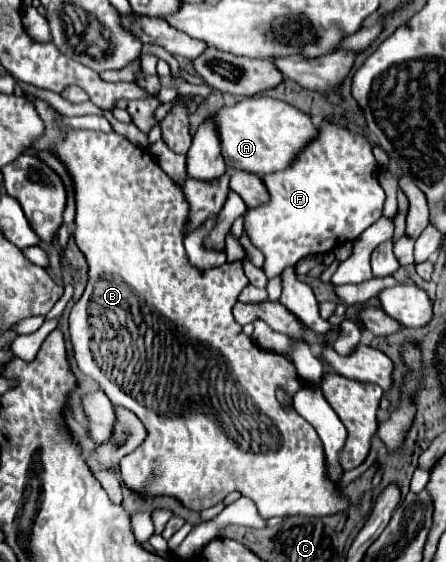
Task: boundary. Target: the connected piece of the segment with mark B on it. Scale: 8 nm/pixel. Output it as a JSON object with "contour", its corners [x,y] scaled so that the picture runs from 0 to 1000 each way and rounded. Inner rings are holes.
{"contour":[[[58,169],[58,176],[67,183],[76,183],[90,212],[103,219],[103,233],[94,240],[94,247],[76,251],[76,269],[112,269],[121,279],[130,279],[152,311],[161,315],[166,326],[166,358],[170,358],[170,407],[166,407],[166,429],[175,436],[175,443],[188,450],[193,464],[197,464],[197,504],[193,514],[184,521],[184,528],[166,539],[161,553],[157,553],[157,603],[161,603],[161,617],[166,617],[166,635],[170,646],[179,653],[184,664],[211,671],[224,689],[233,692],[233,699],[247,706],[251,717],[274,721],[291,731],[300,731],[309,738],[309,746],[327,756],[332,763],[332,778],[327,785],[287,813],[274,817],[274,856],[278,867],[291,870],[296,877],[314,881],[314,884],[390,884],[399,888],[413,902],[448,913],[457,906],[480,902],[484,895],[493,895],[511,877],[520,874],[538,874],[547,884],[561,884],[587,923],[605,923],[605,920],[646,920],[646,916],[695,916],[695,920],[713,920],[713,916],[744,916],[749,909],[767,909],[780,899],[780,888],[767,884],[753,874],[753,859],[744,859],[731,849],[731,831],[726,831],[726,802],[722,802],[722,785],[709,774],[704,760],[677,746],[673,738],[664,738],[664,731],[641,731],[632,728],[632,721],[619,714],[619,689],[632,685],[646,692],[650,703],[659,703],[677,678],[664,667],[659,649],[650,649],[650,642],[641,642],[637,635],[610,635],[614,628],[583,621],[565,600],[543,593],[543,582],[525,571],[520,564],[520,546],[538,525],[538,518],[556,507],[556,496],[547,489],[543,468],[507,468],[489,479],[462,479],[462,482],[444,482],[439,475],[430,475],[422,468],[422,457],[413,450],[413,436],[408,436],[408,407],[413,397],[422,393],[422,379],[426,368],[408,347],[408,333],[399,333],[345,286],[345,279],[327,269],[305,262],[300,254],[291,254],[283,244],[265,240],[265,237],[220,237],[220,233],[157,233],[157,226],[139,226],[139,219],[130,219],[130,212],[121,208],[121,194],[112,190],[112,183],[81,176],[76,169]],[[193,365],[215,365],[211,375],[193,386]]]}

